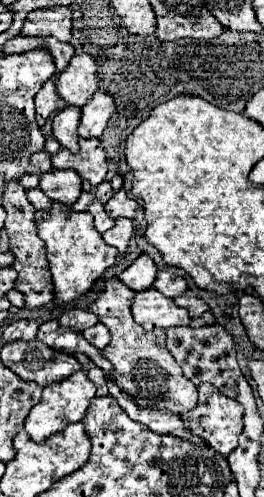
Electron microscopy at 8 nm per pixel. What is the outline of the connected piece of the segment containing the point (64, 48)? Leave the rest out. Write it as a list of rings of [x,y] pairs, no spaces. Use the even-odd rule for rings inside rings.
[[[41,38],[39,48],[47,50],[47,52],[53,56],[53,62],[55,62],[57,70],[63,70],[63,68],[69,64],[69,60],[71,60],[71,56],[73,56],[73,52],[75,52],[71,44],[59,42],[59,40],[55,40],[55,38]]]

